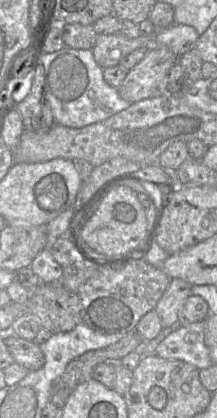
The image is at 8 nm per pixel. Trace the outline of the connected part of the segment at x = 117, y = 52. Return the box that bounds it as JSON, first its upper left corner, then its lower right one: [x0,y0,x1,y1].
[91,32,156,69]

